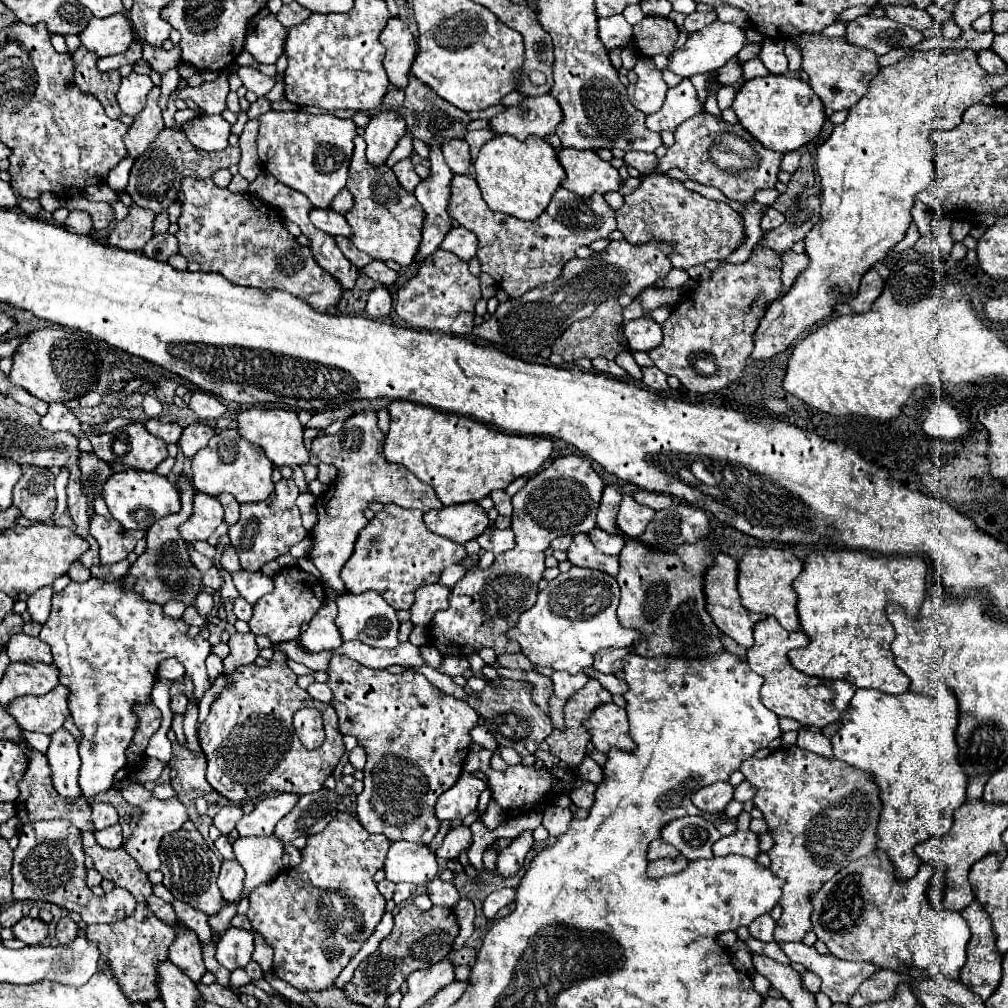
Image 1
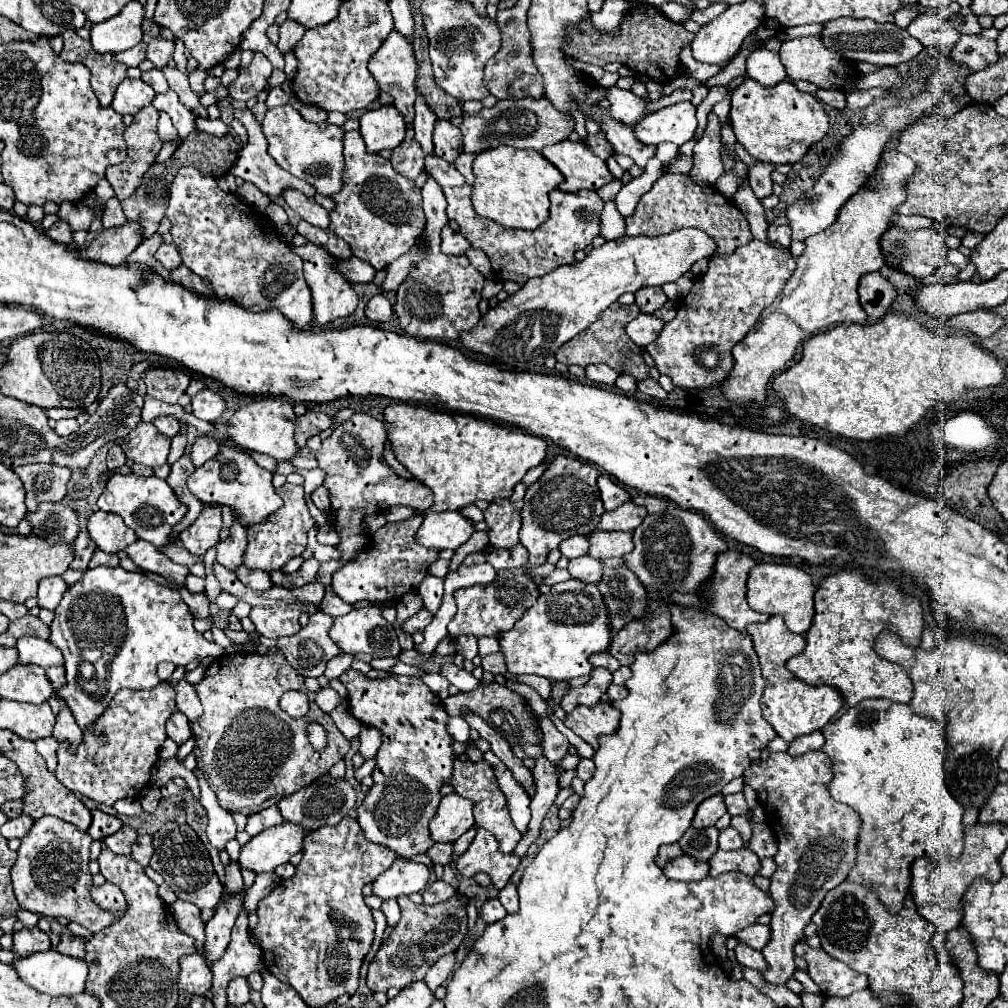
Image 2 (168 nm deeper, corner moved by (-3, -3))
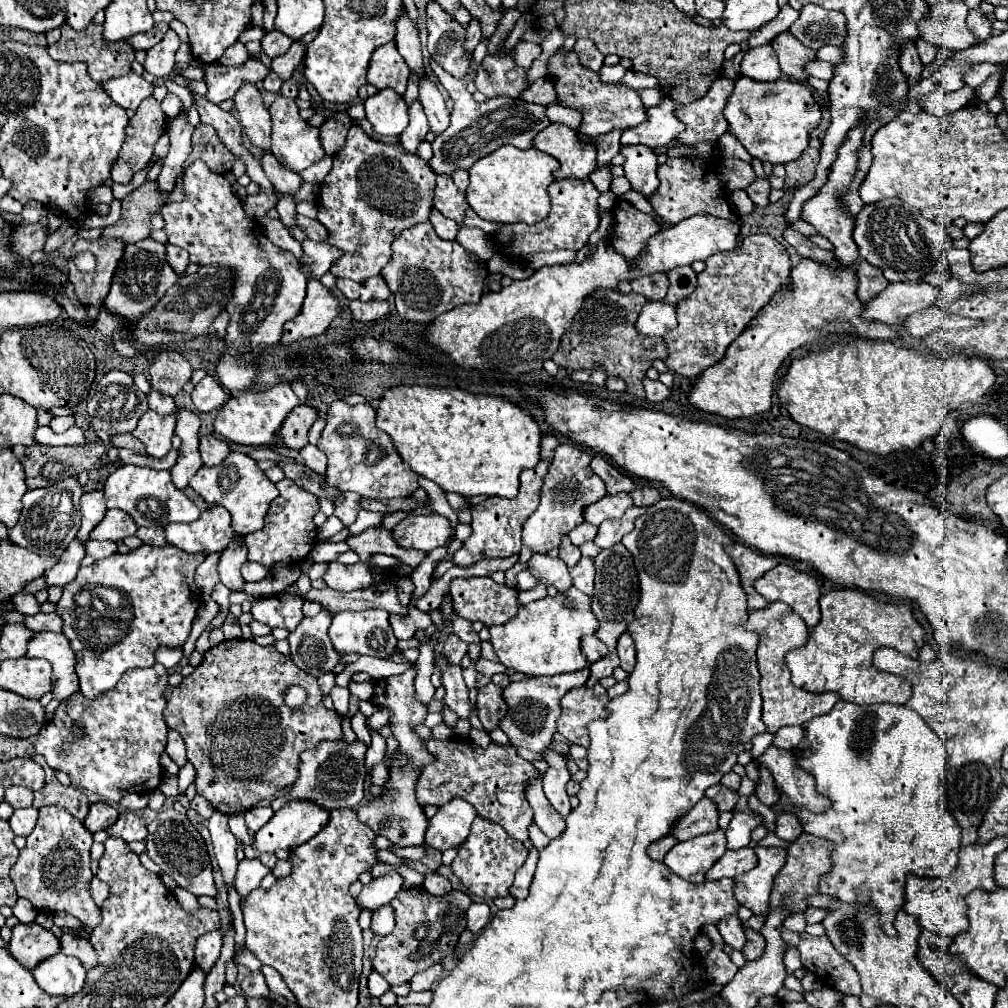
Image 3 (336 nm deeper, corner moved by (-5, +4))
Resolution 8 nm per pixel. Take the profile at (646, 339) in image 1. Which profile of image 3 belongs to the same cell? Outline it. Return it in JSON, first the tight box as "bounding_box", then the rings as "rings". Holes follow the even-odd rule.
{"bounding_box":[636,302,676,336],"rings":[[[646,302],[636,320],[636,330],[644,336],[666,336],[674,326],[676,308],[666,302]]]}

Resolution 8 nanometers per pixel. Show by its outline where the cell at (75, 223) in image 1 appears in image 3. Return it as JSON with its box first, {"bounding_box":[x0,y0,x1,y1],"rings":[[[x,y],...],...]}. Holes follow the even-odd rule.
{"bounding_box":[12,224,48,258],"rings":[[[22,224],[16,228],[16,234],[12,234],[16,252],[22,258],[30,258],[34,252],[42,252],[46,240],[48,240],[48,226],[42,224],[26,224],[26,226]]]}

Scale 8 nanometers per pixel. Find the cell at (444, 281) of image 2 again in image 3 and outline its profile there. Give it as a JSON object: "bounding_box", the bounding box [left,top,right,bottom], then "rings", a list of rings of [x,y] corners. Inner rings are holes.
{"bounding_box":[382,222,488,326],"rings":[[[422,222],[404,230],[394,240],[392,250],[394,254],[382,268],[382,276],[386,278],[388,288],[394,294],[396,310],[404,320],[416,326],[430,326],[438,314],[480,300],[488,276],[486,262],[458,242],[448,242],[436,236],[432,222]]]}

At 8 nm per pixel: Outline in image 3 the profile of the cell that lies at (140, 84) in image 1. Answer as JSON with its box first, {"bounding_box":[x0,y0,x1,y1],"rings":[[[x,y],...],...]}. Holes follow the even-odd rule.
{"bounding_box":[104,72,154,110],"rings":[[[130,72],[130,74],[122,76],[122,78],[112,80],[112,82],[104,82],[104,90],[122,108],[136,110],[144,98],[152,96],[154,84],[148,82],[146,78]]]}

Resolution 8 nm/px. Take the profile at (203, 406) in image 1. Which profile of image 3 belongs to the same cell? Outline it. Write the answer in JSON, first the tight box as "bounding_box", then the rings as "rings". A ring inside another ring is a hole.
{"bounding_box":[192,376,228,412],"rings":[[[204,376],[192,392],[192,402],[200,412],[210,412],[210,410],[218,410],[224,406],[224,402],[228,400],[228,394],[224,392],[224,388],[218,384],[216,378],[212,376]]]}

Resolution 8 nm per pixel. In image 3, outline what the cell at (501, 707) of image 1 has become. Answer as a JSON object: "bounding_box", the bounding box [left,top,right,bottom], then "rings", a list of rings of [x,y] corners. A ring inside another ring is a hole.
{"bounding_box":[476,682,508,732],"rings":[[[494,682],[480,686],[476,706],[478,706],[478,718],[488,732],[494,728],[500,728],[500,722],[508,712],[508,704],[504,702],[500,686],[496,686]]]}

